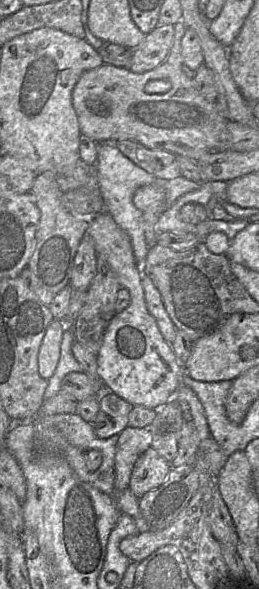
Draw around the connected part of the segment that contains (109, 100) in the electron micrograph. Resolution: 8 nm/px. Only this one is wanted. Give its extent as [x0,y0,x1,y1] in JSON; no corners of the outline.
[72,21,228,162]

